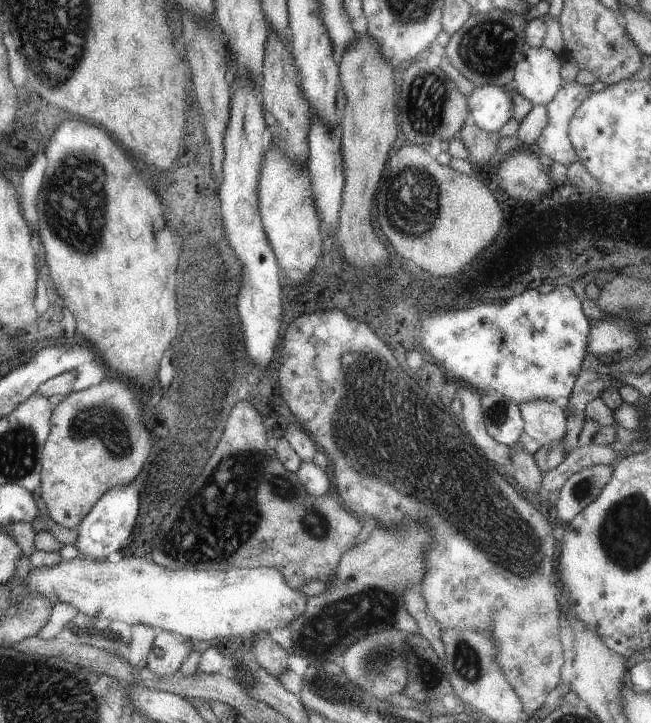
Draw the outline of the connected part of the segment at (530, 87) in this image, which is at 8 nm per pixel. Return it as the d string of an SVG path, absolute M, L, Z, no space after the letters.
M544 46L526 47L516 64L514 90L532 104L546 106L565 82L556 55Z

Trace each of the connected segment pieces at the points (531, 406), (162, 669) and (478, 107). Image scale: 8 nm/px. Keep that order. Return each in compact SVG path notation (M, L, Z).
M530 400L519 405L525 422L523 432L541 446L556 444L567 430L567 413L556 400Z
M159 630L148 653L147 666L154 674L174 674L194 649L195 644L186 638L180 641L171 632Z
M496 85L475 87L469 97L469 119L486 132L499 131L510 118L514 102L510 89Z

